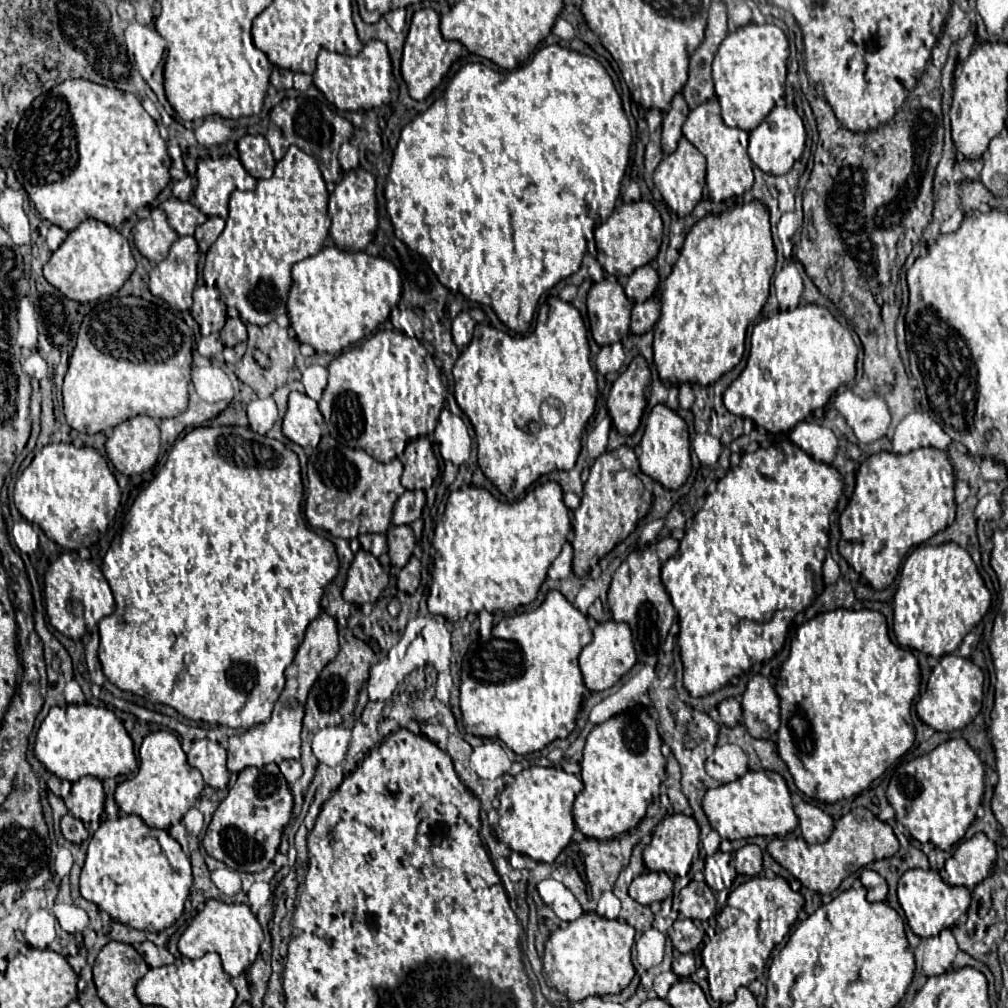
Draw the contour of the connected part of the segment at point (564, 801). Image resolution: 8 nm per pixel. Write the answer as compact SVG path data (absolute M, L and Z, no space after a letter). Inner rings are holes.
M559 766L525 768L521 774L507 782L499 796L499 818L495 826L497 838L513 852L525 854L535 862L553 864L573 838L575 822L571 816L571 806L581 790L583 782Z

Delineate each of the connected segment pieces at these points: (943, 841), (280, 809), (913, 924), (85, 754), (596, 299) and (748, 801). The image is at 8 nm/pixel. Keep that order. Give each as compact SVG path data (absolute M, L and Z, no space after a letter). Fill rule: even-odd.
M951 738L933 752L899 766L889 782L887 800L897 812L897 822L901 822L915 840L951 850L973 822L983 790L983 764L977 752L963 738Z
M277 764L245 768L213 814L203 846L211 858L221 860L237 872L263 872L277 854L283 828L291 820L291 810L293 796Z
M932 869L907 870L899 878L897 896L899 896L899 904L905 912L909 928L921 938L935 936L945 928L953 928L953 924L967 912L971 902L971 893L965 886L945 884L939 872Z
M79 704L79 706L53 706L47 714L47 718L43 720L43 724L37 730L37 738L35 738L35 756L37 760L57 778L61 780L69 780L69 782L77 782L79 778L91 774L99 780L105 778L115 778L121 774L131 774L137 770L137 758L133 752L133 740L127 734L123 722L107 708L99 708L99 706L91 706L91 704Z
M615 280L593 284L587 294L589 328L599 346L621 342L629 334L629 316L633 304Z
M749 770L735 782L707 790L703 798L703 810L709 818L711 828L717 830L719 836L727 840L741 840L753 836L785 836L793 832L799 824L793 812L791 794L787 790L785 780L777 772L767 770L757 772Z

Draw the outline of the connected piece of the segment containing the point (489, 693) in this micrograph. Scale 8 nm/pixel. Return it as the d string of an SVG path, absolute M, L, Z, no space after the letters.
M551 590L537 610L503 618L493 628L491 638L473 644L463 658L459 700L465 730L475 736L499 738L515 754L539 752L553 740L567 738L575 728L575 716L581 708L585 690L577 658L591 638L593 634L589 630L587 616L569 604L557 590Z

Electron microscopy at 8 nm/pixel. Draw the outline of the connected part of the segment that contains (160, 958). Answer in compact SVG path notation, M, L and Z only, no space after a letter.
M143 942L139 946L139 954L149 966L165 966L173 964L173 954L167 948L157 948L153 942Z

